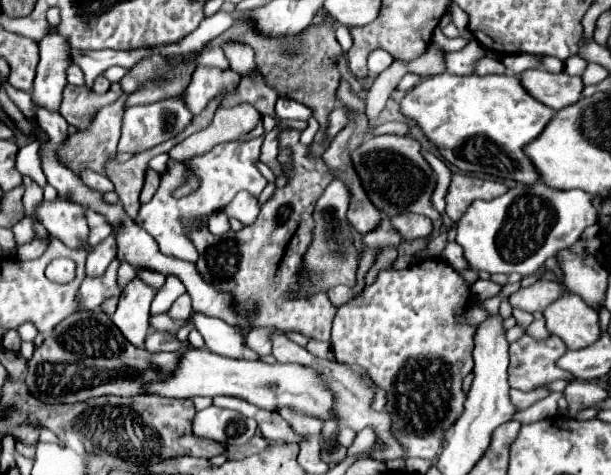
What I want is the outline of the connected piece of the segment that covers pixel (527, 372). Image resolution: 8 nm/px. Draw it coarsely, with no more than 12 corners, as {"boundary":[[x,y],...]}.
{"boundary":[[561,338],[513,342],[509,386],[529,392],[553,380],[573,380],[557,366]]}

